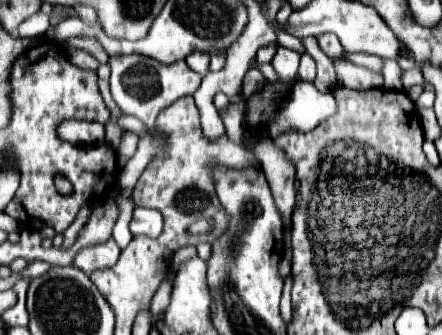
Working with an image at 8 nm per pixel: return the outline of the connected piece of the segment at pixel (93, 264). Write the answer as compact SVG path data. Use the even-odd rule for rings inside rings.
M109 240L109 244L103 244L101 248L89 248L89 250L81 250L75 260L73 266L83 270L85 274L91 274L95 270L105 270L117 264L119 260L119 248L113 240Z

